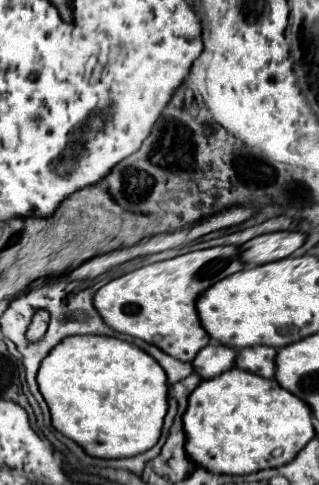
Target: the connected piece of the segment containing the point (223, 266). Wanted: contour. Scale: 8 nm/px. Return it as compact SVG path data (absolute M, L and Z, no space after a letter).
M236 246L196 250L164 262L146 264L110 280L96 292L94 304L104 324L108 324L112 330L154 344L180 362L192 362L210 342L210 336L200 326L196 316L196 298L218 280L242 268L244 264Z

